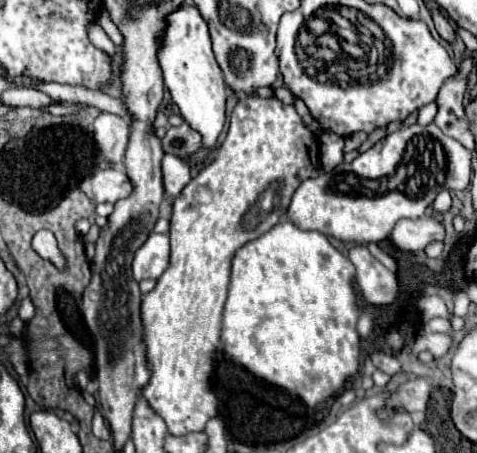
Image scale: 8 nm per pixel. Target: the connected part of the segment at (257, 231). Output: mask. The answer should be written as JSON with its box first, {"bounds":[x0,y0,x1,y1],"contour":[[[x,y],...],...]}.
{"bounds":[140,97,318,435],"contour":[[[240,97],[230,117],[228,135],[212,163],[200,169],[176,197],[170,219],[170,265],[158,279],[156,289],[142,297],[142,325],[152,379],[140,395],[148,397],[148,403],[166,421],[170,433],[184,435],[204,429],[206,421],[218,413],[218,397],[208,387],[208,381],[220,347],[220,317],[228,297],[234,253],[284,219],[298,185],[304,179],[318,175],[318,137],[304,125],[294,105],[284,105],[274,97]]]}

